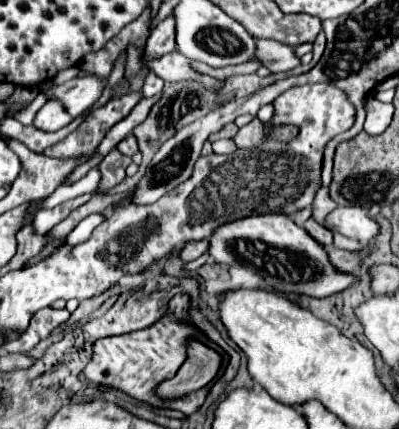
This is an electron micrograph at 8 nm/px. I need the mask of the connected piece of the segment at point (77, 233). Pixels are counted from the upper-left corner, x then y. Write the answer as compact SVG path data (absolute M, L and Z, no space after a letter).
M93 213L93 215L85 217L85 219L67 235L67 245L69 245L69 247L75 247L75 245L87 241L89 235L93 233L93 229L95 229L101 221L103 221L103 217L101 217L99 213Z

